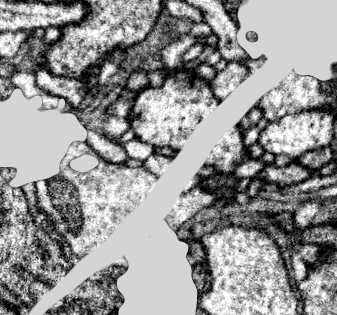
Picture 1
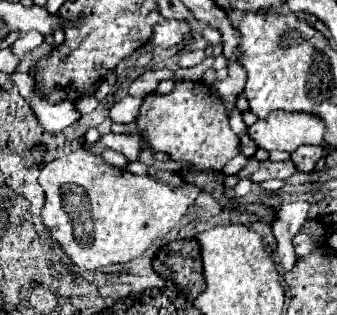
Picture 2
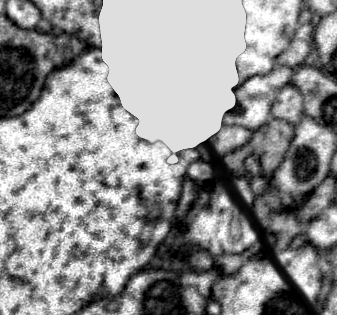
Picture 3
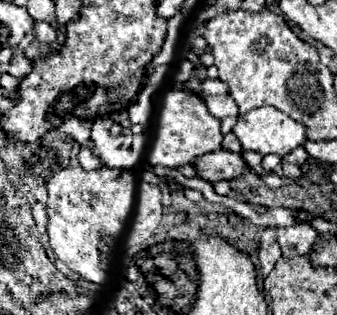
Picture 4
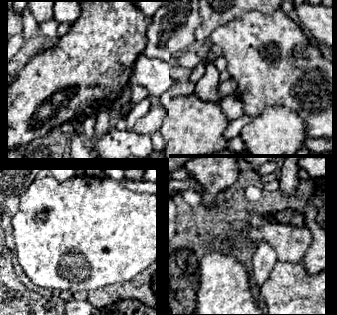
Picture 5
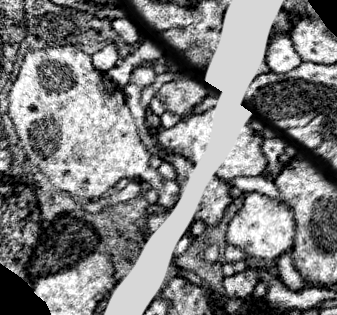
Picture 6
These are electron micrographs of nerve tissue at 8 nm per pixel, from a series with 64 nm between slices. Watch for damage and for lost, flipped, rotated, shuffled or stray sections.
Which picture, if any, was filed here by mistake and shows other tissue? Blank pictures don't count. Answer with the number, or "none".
3

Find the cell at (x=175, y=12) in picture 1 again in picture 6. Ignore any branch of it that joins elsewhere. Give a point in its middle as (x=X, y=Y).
(x=282, y=58)

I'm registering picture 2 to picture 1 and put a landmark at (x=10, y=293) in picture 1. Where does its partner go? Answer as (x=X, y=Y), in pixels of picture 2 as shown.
(x=14, y=296)

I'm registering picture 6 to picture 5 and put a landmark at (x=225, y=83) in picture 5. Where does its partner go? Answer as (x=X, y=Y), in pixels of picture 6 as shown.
(x=286, y=155)

